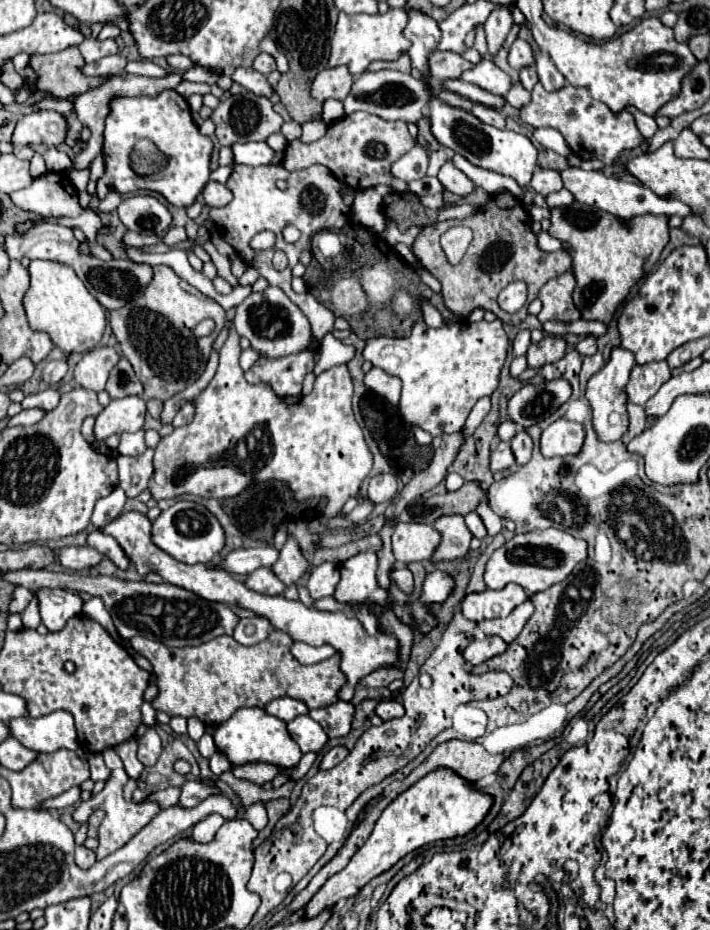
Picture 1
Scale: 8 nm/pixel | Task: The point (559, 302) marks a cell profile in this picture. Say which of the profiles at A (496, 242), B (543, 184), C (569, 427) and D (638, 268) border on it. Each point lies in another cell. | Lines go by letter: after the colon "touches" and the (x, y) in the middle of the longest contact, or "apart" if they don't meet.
A: touches (549, 280)
B: apart
C: apart
D: touches (572, 292)

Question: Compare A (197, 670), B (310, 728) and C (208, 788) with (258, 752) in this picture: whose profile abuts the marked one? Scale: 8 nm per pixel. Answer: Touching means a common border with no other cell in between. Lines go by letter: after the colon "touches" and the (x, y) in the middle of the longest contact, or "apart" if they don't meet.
A: touches (238, 710)
B: touches (293, 739)
C: apart

